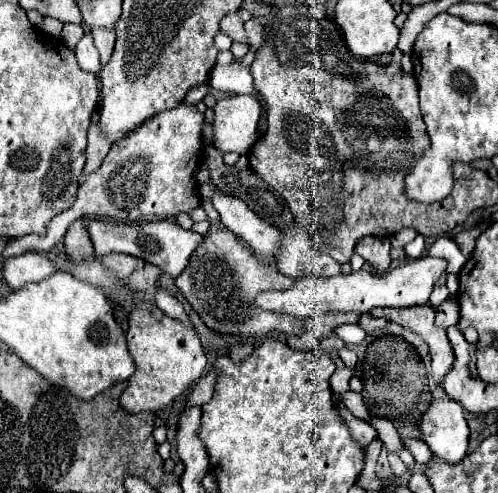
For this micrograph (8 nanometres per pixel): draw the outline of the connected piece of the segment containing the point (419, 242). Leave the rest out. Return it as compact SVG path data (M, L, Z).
M416 237L414 241L410 241L406 247L404 247L404 253L406 253L406 257L410 257L410 259L418 259L422 253L424 253L424 249L426 249L426 237Z

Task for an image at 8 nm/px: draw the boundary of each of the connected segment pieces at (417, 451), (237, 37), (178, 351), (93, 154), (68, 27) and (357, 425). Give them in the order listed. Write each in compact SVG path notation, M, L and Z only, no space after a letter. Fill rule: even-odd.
M406 439L404 445L410 447L410 451L418 463L430 463L432 461L432 451L426 443L422 443L422 439Z
M232 13L232 15L226 15L222 19L222 31L226 35L230 35L234 41L248 41L246 39L246 31L244 31L244 21L238 17L238 13Z
M146 299L132 309L126 339L128 351L136 365L134 375L128 379L128 387L120 397L120 407L124 407L126 413L160 411L204 375L206 355L196 331L168 319L154 303Z
M90 125L90 133L88 133L88 159L86 159L86 167L84 167L84 175L96 171L104 157L108 155L108 151L112 149L112 141L106 141L102 131L98 129L98 125Z
M66 23L62 33L60 33L60 39L66 43L68 49L74 49L76 43L82 39L84 35L84 27L82 25L72 25L72 23Z
M338 405L338 407L336 407L336 411L338 411L338 415L344 419L344 423L348 425L350 435L354 437L354 441L356 441L356 443L360 443L362 447L368 447L368 445L370 445L370 441L378 437L376 429L374 429L372 425L368 425L366 421L360 421L360 419L356 419L356 417L352 417L352 413L350 413L346 407Z

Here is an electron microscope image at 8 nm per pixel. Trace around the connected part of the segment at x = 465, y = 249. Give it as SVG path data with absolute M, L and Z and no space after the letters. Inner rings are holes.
M478 227L464 229L464 231L460 231L460 233L454 235L454 241L456 241L456 245L460 247L462 255L468 257L468 255L474 251L474 241L478 239L478 235L480 235L480 229L478 229Z

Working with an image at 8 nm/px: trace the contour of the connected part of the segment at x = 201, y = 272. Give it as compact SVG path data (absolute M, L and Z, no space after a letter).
M214 229L206 233L204 243L200 243L200 247L192 253L186 269L176 277L176 287L212 331L218 331L222 335L238 335L244 341L266 339L278 333L298 337L306 333L304 319L274 311L262 311L254 305L260 291L286 291L290 285L294 285L290 277L278 273L276 265L260 261L228 229Z

